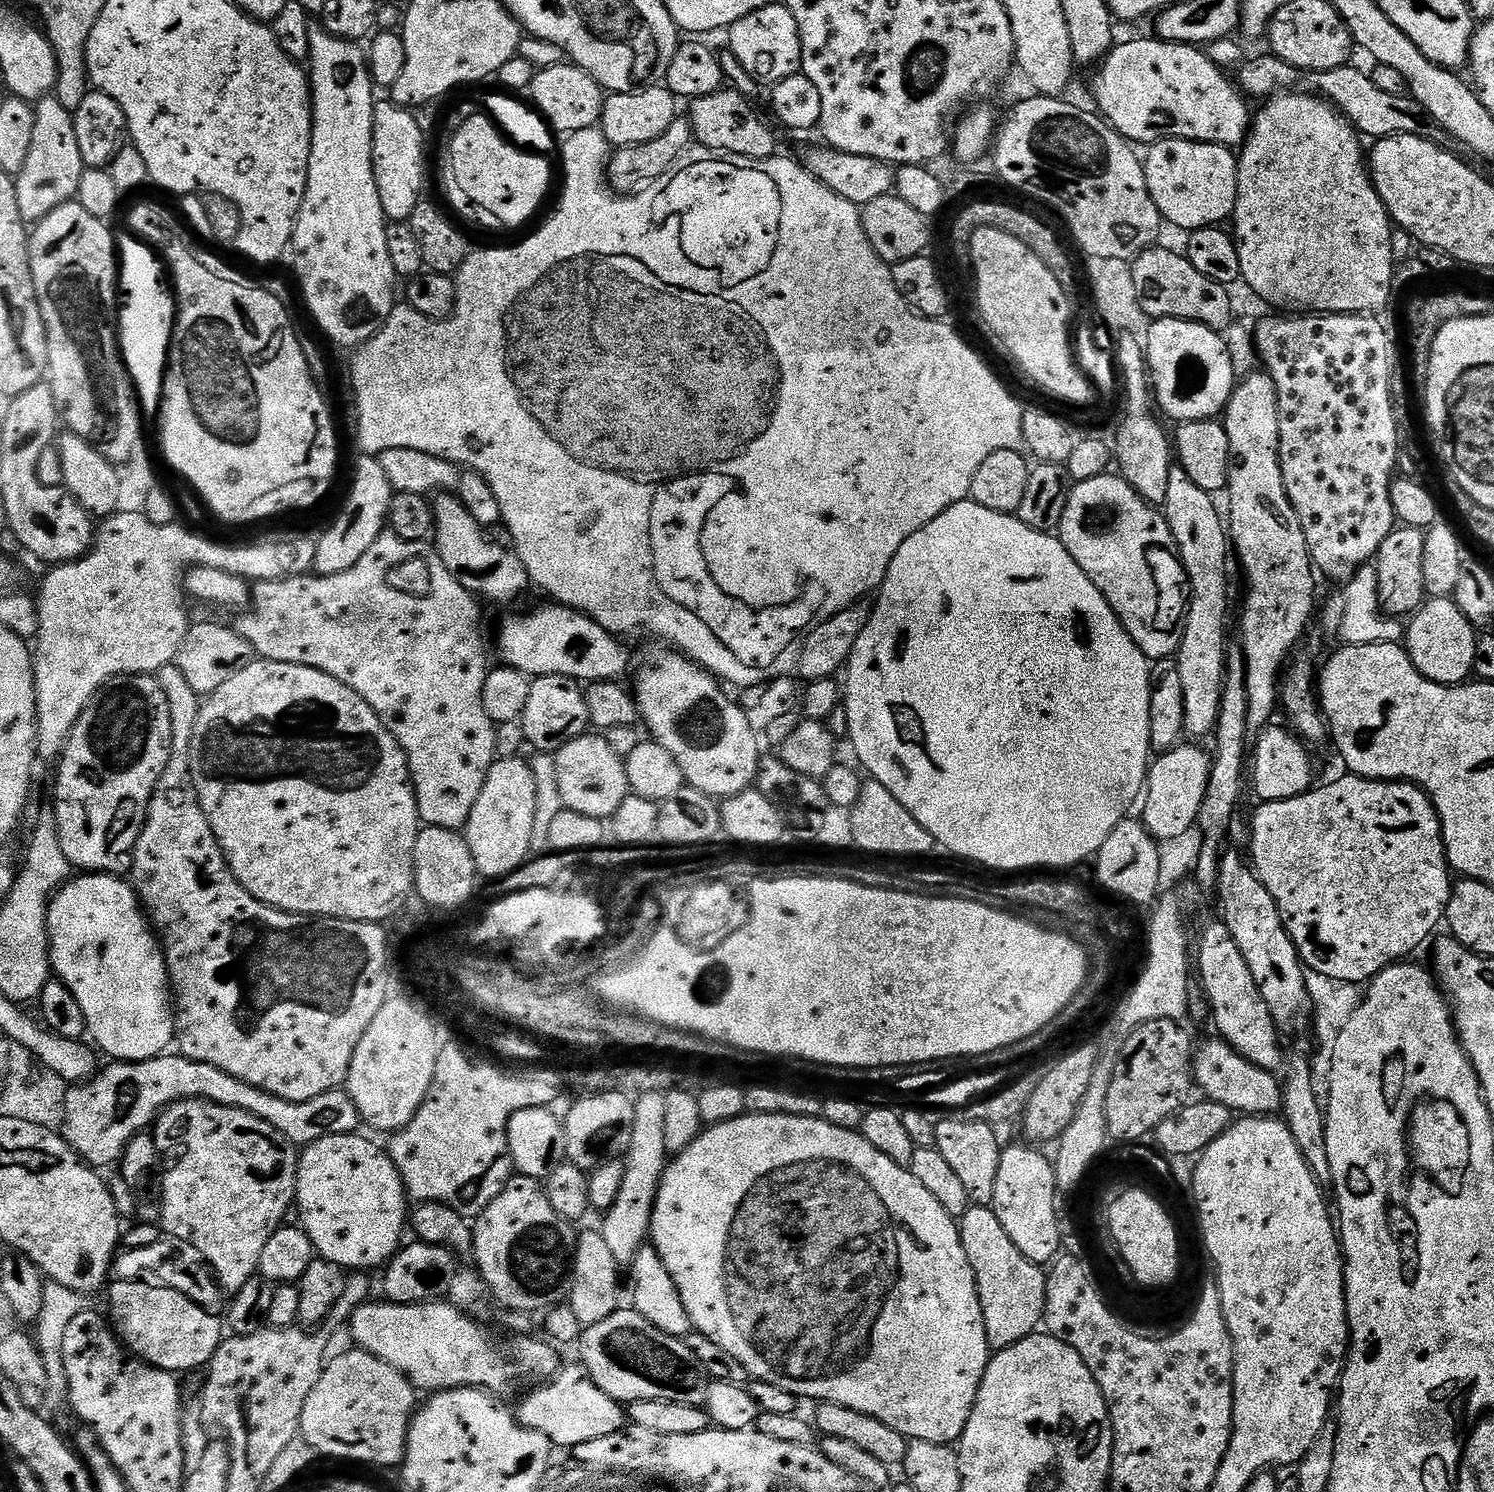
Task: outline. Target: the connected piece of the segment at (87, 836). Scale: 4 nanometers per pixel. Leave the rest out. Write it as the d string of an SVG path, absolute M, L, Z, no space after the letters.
M155 675L119 676L104 685L86 705L74 730L64 741L64 751L58 757L60 769L56 772L57 833L62 851L73 869L84 874L118 877L131 869L131 851L144 828L158 778L162 778L171 753L170 706L166 706L166 694L162 694L162 686Z

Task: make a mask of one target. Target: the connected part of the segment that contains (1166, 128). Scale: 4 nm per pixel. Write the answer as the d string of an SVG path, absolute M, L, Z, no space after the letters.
M1151 38L1152 40L1128 40L1125 44L1117 43L1108 55L1099 62L1095 69L1096 77L1092 80L1092 96L1096 99L1099 115L1108 121L1125 140L1133 145L1151 146L1158 140L1197 140L1203 144L1221 144L1223 148L1235 149L1237 146L1243 145L1249 127L1252 123L1253 113L1248 112L1249 101L1246 99L1243 92L1235 83L1232 84L1227 80L1225 69L1218 67L1210 60L1195 44L1171 44L1159 38Z

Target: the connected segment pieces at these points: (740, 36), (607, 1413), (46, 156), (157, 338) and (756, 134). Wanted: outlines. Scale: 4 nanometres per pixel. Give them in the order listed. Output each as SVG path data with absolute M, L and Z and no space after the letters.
M774 2L762 10L754 10L754 14L746 14L746 18L734 22L727 29L726 36L727 47L734 58L761 85L777 84L778 81L795 76L801 71L802 46L798 22L794 22L794 14L790 14L790 10L783 3Z
M579 1362L565 1363L551 1380L533 1387L532 1392L520 1404L518 1419L524 1427L546 1434L557 1449L579 1449L586 1442L601 1440L625 1431L626 1412L620 1401L610 1398L588 1376Z
M49 94L35 101L36 121L34 139L30 142L30 154L20 172L15 173L18 194L18 214L22 214L25 225L35 226L46 214L58 206L69 203L82 182L86 167L78 150L77 135L74 134L73 113L63 108L55 95Z
M124 230L118 236L118 268L122 273L123 307L118 312L118 335L124 363L145 409L159 409L164 394L164 375L168 369L168 348L180 321L174 285L166 265L153 249L131 232Z
M721 90L691 101L689 108L692 109L686 113L686 119L692 125L695 143L701 148L713 148L716 152L729 152L755 160L769 160L777 155L775 134L760 121L752 106L751 99L735 90Z

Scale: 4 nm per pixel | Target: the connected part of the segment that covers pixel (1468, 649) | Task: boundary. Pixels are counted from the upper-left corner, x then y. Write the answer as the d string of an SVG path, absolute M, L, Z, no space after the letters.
M1432 598L1420 605L1406 624L1406 647L1414 666L1428 680L1462 684L1473 675L1478 632L1452 598Z

